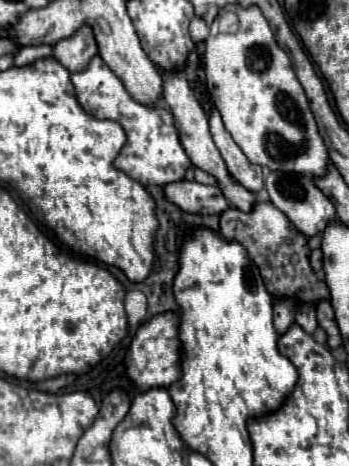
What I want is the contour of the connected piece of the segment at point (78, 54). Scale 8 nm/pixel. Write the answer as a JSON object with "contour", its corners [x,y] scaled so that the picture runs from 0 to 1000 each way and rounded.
{"contour":[[[229,60],[218,77],[172,86],[155,99],[155,124],[172,129],[172,137],[183,137],[206,159],[246,150],[258,129],[275,116],[281,116],[281,103],[275,103],[275,86],[258,60]]]}

